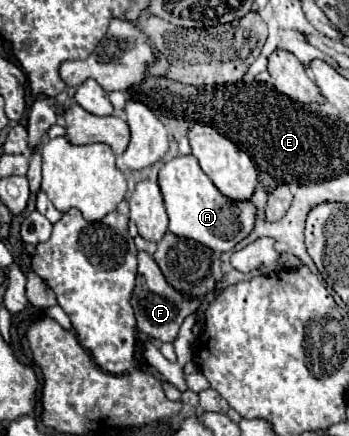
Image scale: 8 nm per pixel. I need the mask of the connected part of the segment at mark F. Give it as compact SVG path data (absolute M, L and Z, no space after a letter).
M139 251L137 259L139 259L139 275L137 275L137 287L131 297L131 305L133 305L135 317L137 317L137 327L141 333L145 333L149 337L155 337L163 343L173 343L185 317L189 317L191 313L195 313L199 309L201 297L187 297L181 291L173 289L149 253Z

